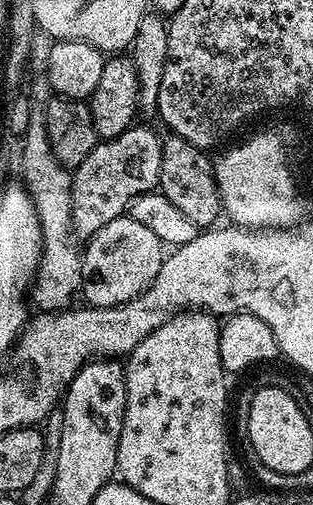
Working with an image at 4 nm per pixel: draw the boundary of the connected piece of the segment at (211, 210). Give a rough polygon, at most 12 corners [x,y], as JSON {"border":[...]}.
{"border":[[170,134],[160,194],[199,229],[222,214],[214,160]]}

